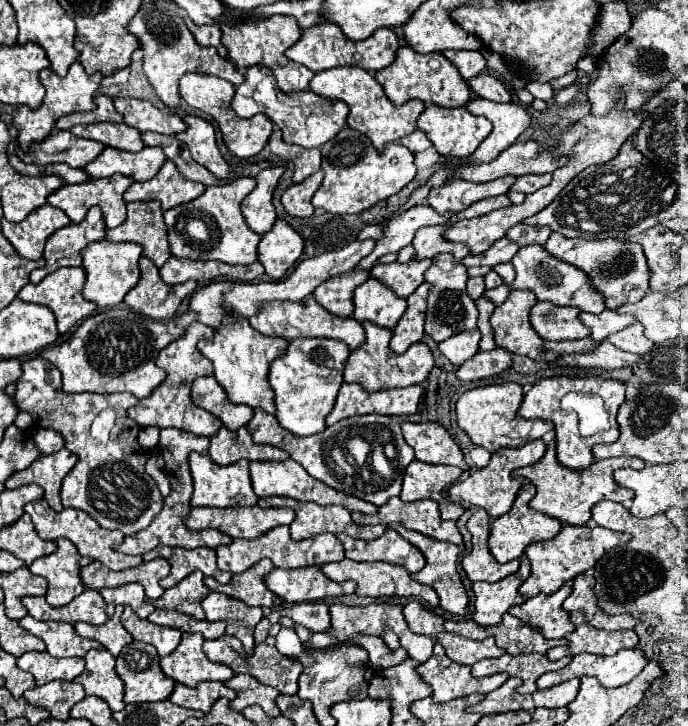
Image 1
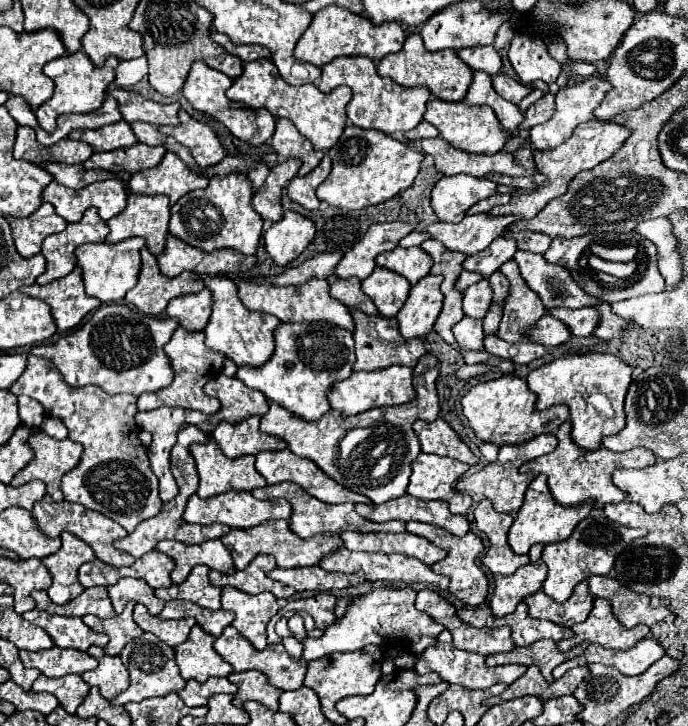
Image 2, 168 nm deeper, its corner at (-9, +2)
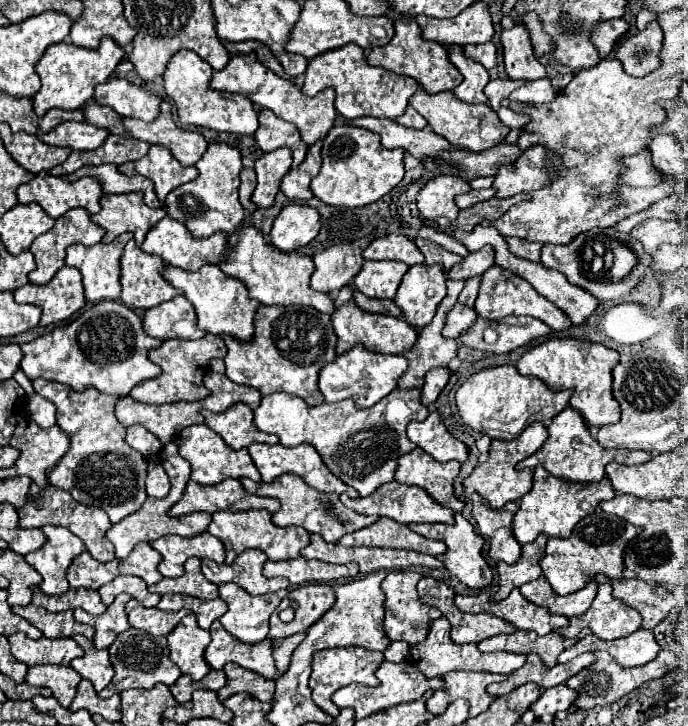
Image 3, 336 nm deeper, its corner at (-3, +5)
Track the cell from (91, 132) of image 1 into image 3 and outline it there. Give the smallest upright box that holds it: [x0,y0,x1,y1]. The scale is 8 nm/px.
[38,121,110,151]

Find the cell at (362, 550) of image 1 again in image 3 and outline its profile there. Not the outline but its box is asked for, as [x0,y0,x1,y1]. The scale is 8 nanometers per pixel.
[338,517,446,555]

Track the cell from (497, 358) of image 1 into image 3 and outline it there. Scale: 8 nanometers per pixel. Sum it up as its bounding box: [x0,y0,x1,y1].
[422,367,450,405]

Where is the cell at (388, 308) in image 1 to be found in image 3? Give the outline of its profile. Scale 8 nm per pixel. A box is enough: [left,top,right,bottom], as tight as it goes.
[354,261,408,299]

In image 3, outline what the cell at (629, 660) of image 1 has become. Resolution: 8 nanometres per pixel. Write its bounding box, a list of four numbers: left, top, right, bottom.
[558,629,660,667]

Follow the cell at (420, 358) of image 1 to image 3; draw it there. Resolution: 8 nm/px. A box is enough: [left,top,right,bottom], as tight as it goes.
[332,287,418,355]

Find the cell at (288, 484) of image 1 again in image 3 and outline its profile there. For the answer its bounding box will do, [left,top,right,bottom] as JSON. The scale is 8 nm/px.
[248,443,358,497]

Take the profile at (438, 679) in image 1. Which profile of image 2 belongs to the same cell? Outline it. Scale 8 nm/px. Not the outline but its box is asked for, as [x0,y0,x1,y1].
[414,630,526,690]

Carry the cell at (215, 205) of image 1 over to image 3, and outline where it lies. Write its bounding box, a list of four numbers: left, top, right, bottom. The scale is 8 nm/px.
[166,145,244,239]

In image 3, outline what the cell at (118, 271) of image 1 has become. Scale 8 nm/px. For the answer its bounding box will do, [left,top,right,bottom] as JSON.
[66,233,132,303]

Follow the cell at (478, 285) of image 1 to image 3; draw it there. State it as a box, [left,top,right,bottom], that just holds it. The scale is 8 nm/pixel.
[458,277,480,307]

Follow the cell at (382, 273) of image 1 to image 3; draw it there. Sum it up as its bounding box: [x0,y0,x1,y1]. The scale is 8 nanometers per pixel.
[364,235,424,267]

